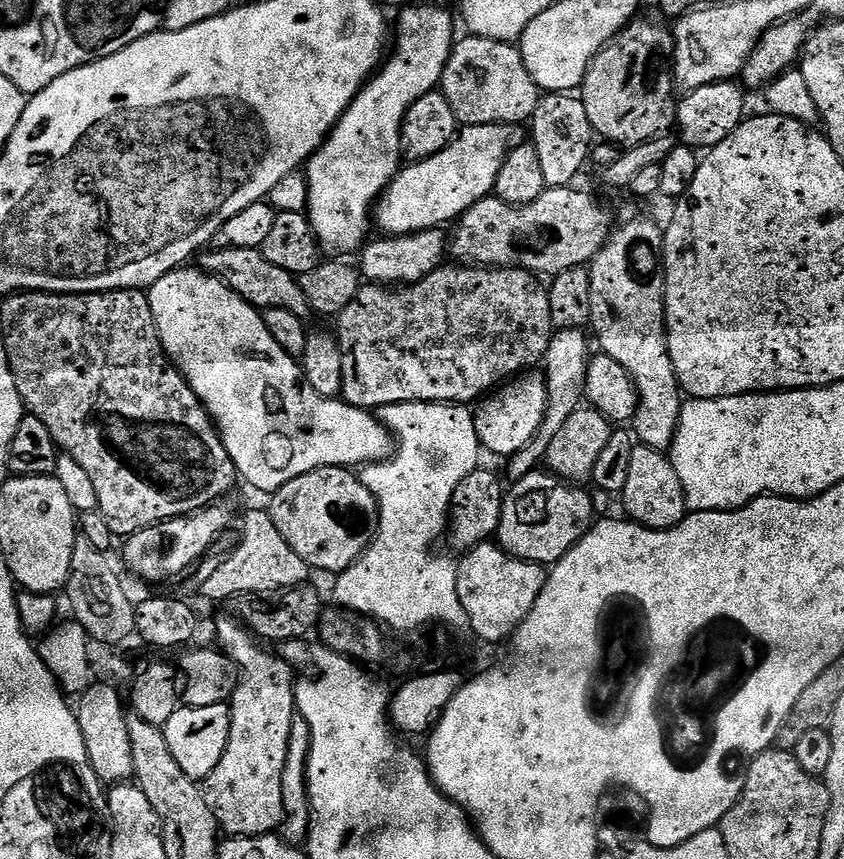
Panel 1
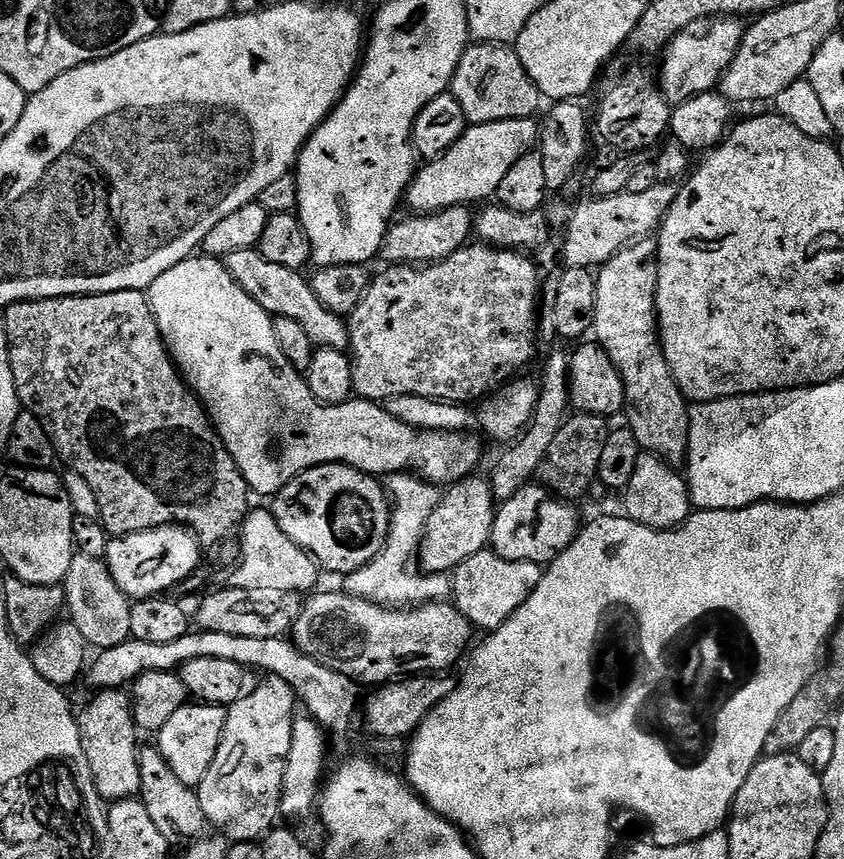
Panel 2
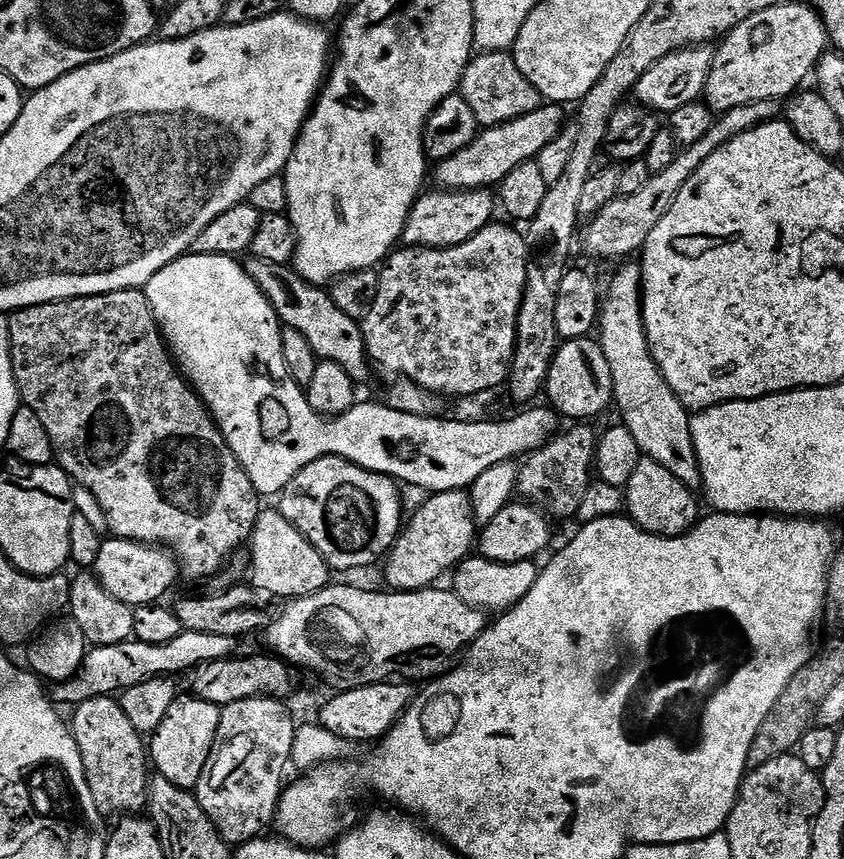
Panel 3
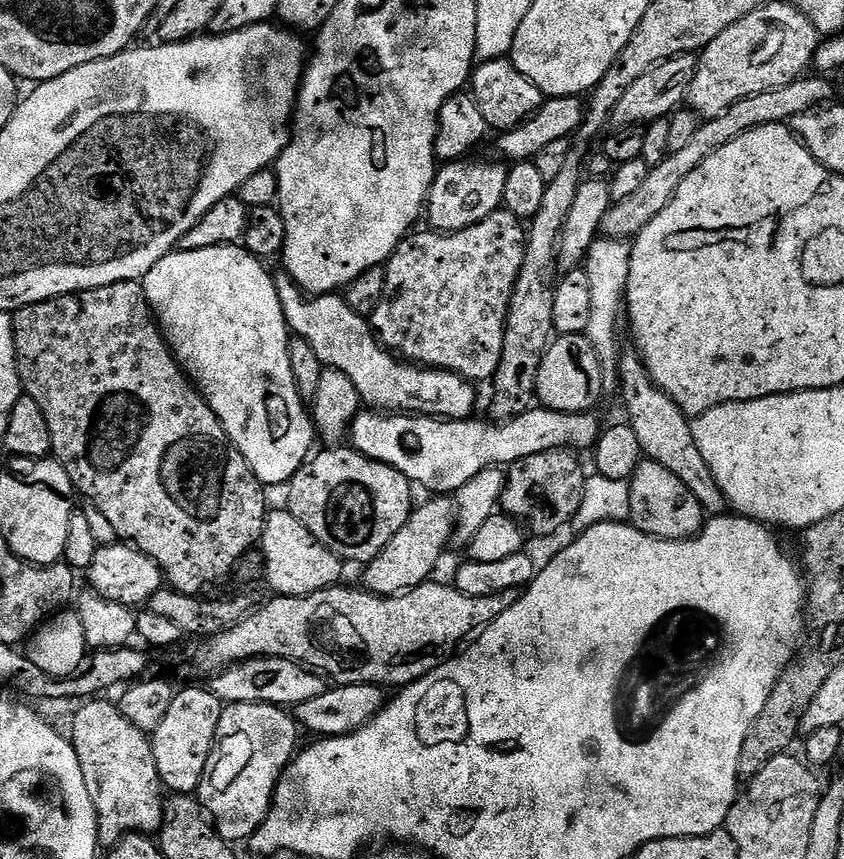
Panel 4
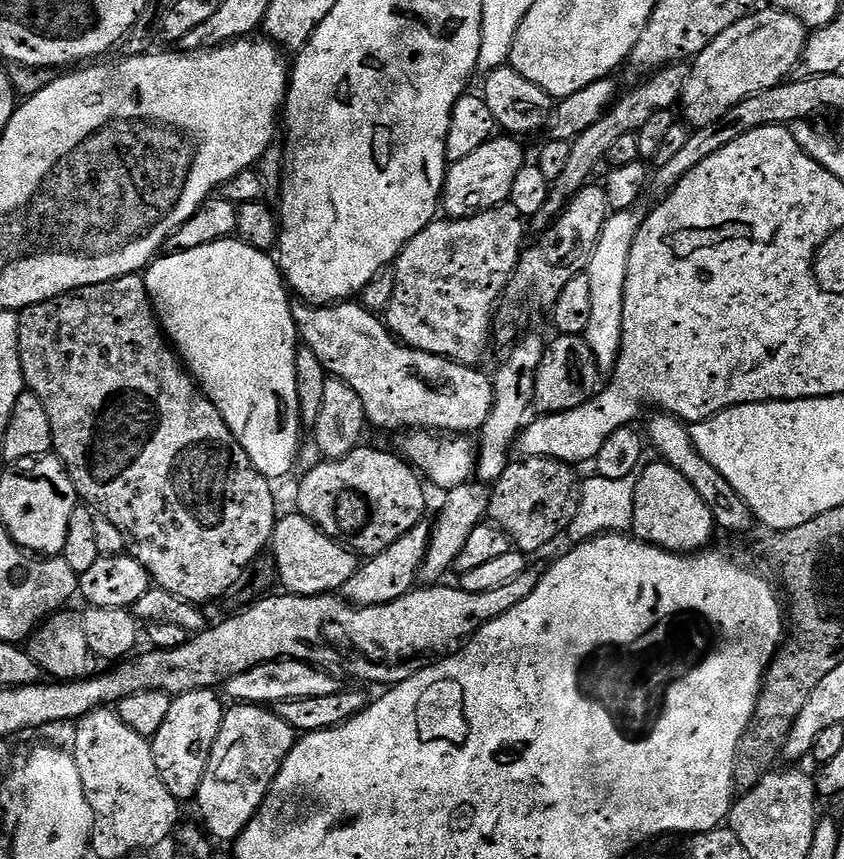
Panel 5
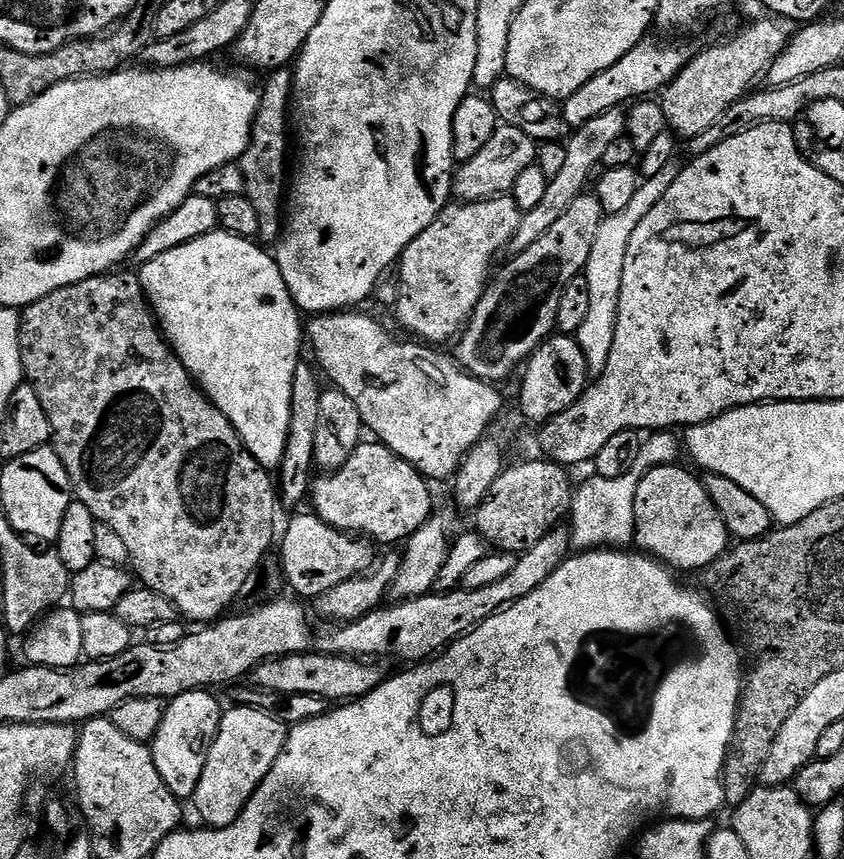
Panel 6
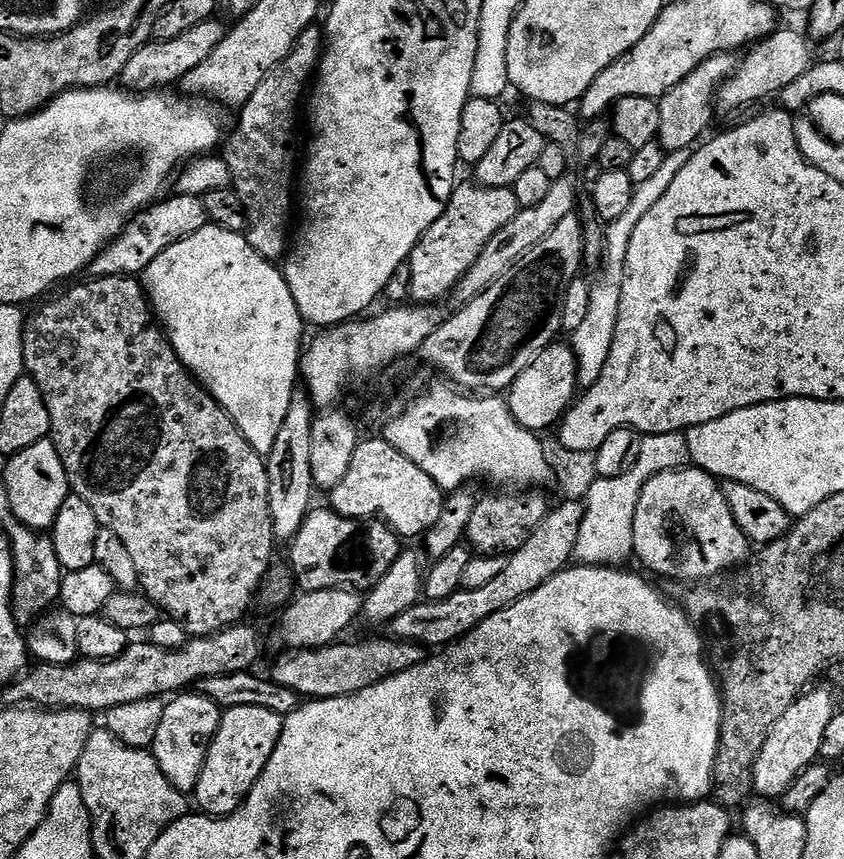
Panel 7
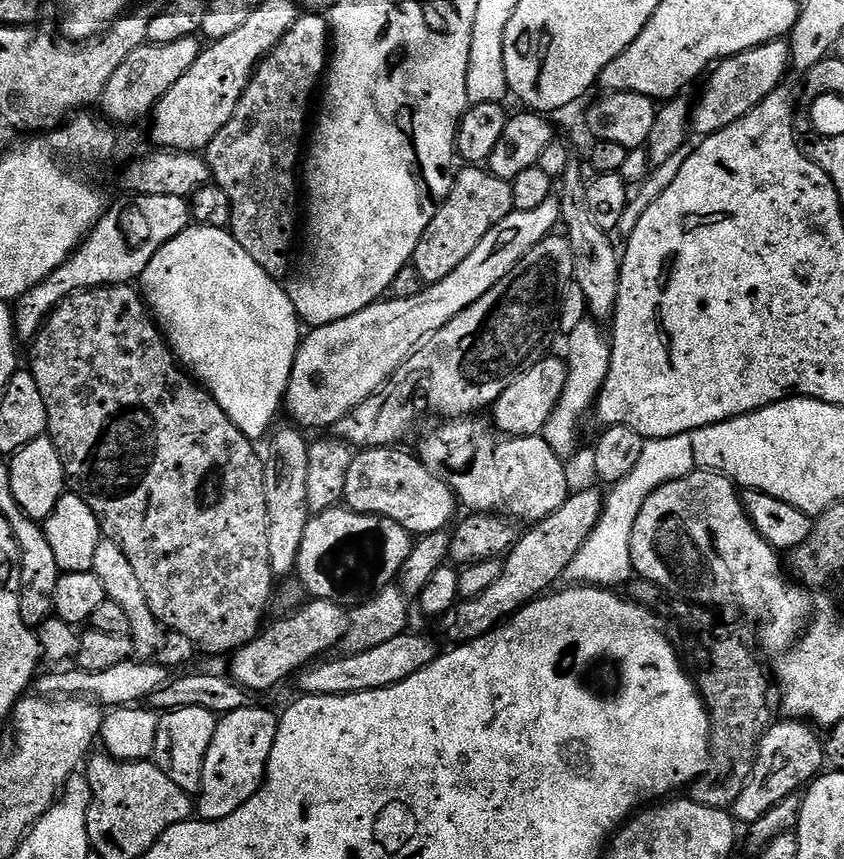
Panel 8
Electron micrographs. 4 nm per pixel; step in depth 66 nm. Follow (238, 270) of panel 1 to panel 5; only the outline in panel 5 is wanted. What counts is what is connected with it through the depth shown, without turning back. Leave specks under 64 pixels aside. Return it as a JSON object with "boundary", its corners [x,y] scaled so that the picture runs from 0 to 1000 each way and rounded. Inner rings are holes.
{"boundary":[[[351,352],[346,355],[346,369],[354,395],[372,407],[390,439],[409,442],[415,454],[429,463],[440,497],[564,505],[576,491],[582,480],[584,446],[578,433],[482,405],[461,386],[447,364],[435,363],[425,352],[378,356]]]}

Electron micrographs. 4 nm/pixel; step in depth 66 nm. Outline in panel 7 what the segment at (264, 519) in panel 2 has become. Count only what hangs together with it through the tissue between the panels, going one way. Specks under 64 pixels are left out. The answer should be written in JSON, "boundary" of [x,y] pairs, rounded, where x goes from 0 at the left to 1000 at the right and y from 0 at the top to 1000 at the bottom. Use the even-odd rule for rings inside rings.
{"boundary":[[[371,590],[358,608],[351,627],[345,630],[344,658],[351,667],[352,681],[360,689],[387,685],[416,685],[435,692],[467,659],[476,641],[475,625],[454,605],[416,605],[393,595],[392,590]]]}

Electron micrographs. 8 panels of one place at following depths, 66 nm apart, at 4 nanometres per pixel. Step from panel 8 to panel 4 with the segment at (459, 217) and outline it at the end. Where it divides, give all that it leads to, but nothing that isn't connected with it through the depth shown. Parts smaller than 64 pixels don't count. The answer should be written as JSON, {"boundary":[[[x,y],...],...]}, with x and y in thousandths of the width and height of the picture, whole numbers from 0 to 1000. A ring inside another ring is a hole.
{"boundary":[[[594,244],[571,254],[571,258],[566,258],[562,263],[555,263],[552,268],[543,268],[541,270],[506,269],[494,269],[492,272],[485,274],[466,291],[464,299],[457,304],[457,311],[455,312],[457,338],[453,342],[453,352],[448,356],[448,361],[443,361],[443,366],[438,370],[441,384],[461,410],[477,417],[480,420],[505,428],[521,428],[525,433],[537,433],[556,445],[565,445],[564,442],[582,444],[591,428],[591,424],[595,421],[597,389],[601,384],[607,339],[621,304],[622,262],[609,249]]]}

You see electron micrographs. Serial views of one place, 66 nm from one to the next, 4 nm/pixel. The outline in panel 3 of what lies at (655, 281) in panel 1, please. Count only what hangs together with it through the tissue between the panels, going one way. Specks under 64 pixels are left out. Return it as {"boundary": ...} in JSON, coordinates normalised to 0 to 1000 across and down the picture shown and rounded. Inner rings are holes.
{"boundary":[[[754,305],[736,307],[739,308],[726,319],[720,335],[718,331],[709,374],[709,399],[718,412],[718,421],[723,421],[723,440],[725,441],[729,478],[735,478],[735,484],[739,488],[736,489],[738,498],[746,501],[746,505],[751,505],[751,511],[756,513],[759,527],[767,534],[780,538],[780,542],[794,547],[794,552],[799,552],[799,556],[803,556],[803,561],[808,561],[814,568],[828,569],[832,560],[829,558],[827,533],[820,513],[820,484],[816,476],[812,475],[810,469],[799,459],[799,454],[794,454],[794,445],[789,445],[789,440],[784,440],[784,431],[780,431],[780,421],[775,421],[775,412],[770,407],[765,393],[763,371],[761,370],[763,342],[758,308]]]}

